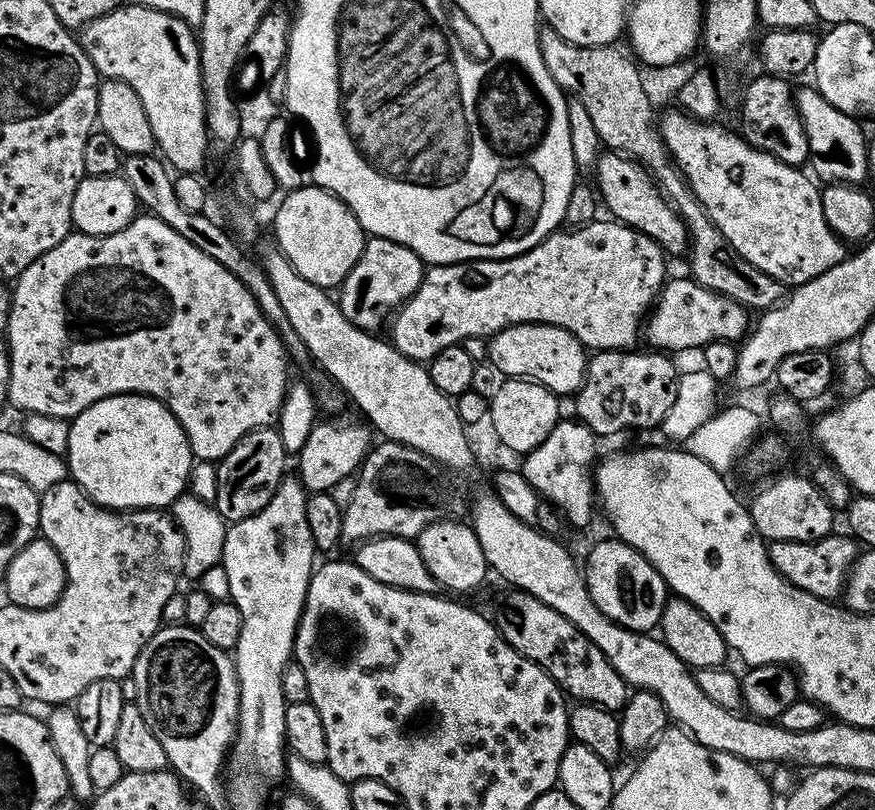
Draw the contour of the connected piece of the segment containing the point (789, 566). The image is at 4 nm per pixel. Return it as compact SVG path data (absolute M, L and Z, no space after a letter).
M829 534L821 540L810 542L773 540L768 544L768 557L778 574L786 577L794 587L806 590L823 600L835 601L843 593L844 585L848 582L848 573L858 555L857 541L851 535L836 535Z

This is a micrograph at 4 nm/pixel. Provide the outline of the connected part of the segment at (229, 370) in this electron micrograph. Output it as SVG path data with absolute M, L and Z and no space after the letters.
M137 215L126 227L109 236L91 236L85 232L73 231L62 242L58 242L58 246L46 250L46 254L30 262L30 266L26 266L26 270L22 270L16 277L11 293L12 305L6 333L10 358L8 404L21 408L21 413L50 414L71 421L72 417L82 414L82 410L86 410L102 398L129 394L153 396L171 410L174 418L178 418L193 457L196 460L213 462L223 460L226 454L230 454L230 450L234 450L238 441L255 428L273 427L280 419L284 396L290 387L290 379L288 380L290 361L271 319L264 316L250 290L231 273L231 270L210 258L208 254L204 254L156 216Z

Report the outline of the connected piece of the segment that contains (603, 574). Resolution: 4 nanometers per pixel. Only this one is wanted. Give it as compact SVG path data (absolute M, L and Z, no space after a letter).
M619 538L600 540L588 552L586 579L590 598L615 624L628 628L631 632L651 633L662 618L662 610L670 599L668 583L658 574L649 560L626 541Z

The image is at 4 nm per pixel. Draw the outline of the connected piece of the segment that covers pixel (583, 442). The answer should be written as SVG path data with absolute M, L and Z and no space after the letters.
M575 418L561 419L550 434L534 450L523 453L522 471L526 482L543 496L565 521L576 528L584 528L592 520L592 511L597 511L598 497L594 491L594 465L597 463L598 438L586 425Z

